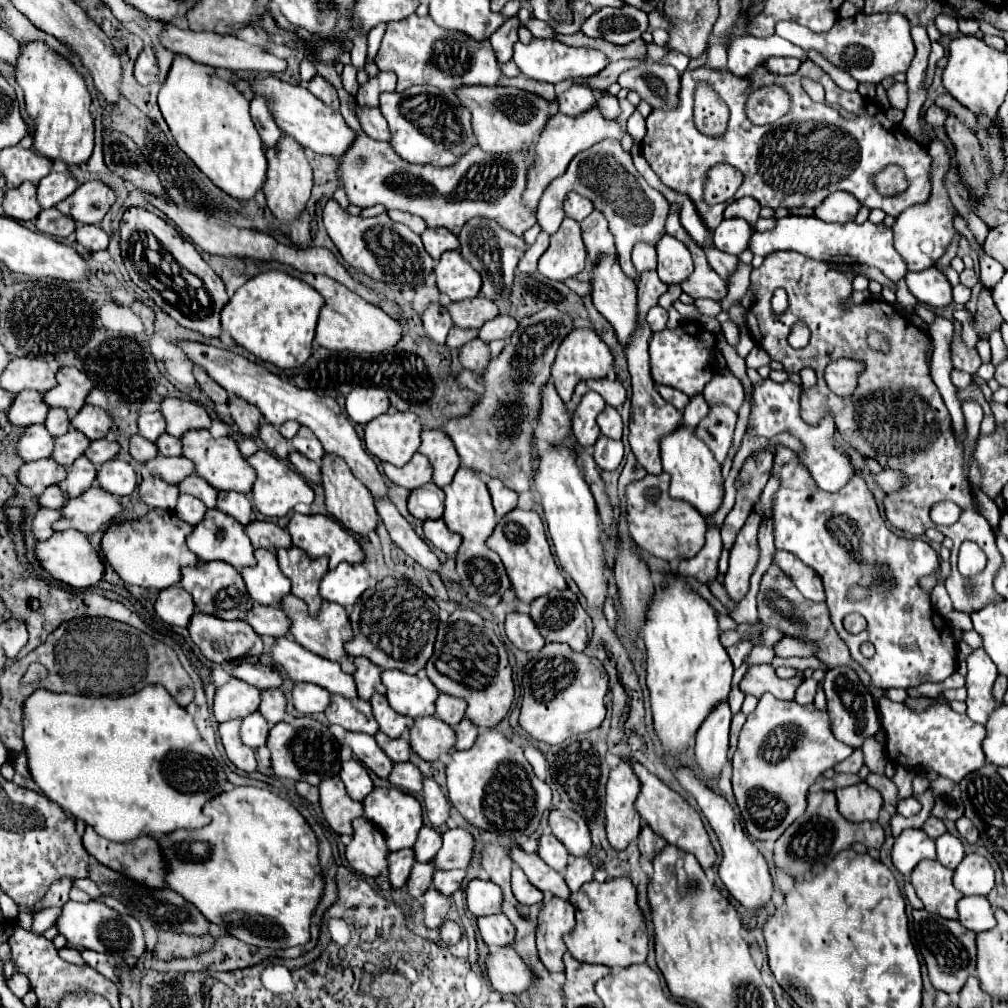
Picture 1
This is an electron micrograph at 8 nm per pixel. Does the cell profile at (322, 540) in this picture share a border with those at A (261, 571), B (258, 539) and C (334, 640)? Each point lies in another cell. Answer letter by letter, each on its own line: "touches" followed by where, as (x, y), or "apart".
A: apart
B: touches (290, 536)
C: apart

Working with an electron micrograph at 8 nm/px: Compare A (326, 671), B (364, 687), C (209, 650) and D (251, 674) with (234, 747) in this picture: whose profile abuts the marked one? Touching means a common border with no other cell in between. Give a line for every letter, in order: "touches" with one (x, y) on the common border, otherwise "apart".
A: apart
B: apart
C: apart
D: apart

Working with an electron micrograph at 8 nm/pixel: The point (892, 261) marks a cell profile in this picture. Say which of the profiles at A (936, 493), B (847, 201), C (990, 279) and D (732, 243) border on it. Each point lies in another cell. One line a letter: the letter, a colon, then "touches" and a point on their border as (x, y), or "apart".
A: touches (798, 252)
B: touches (832, 222)
C: apart
D: touches (750, 239)

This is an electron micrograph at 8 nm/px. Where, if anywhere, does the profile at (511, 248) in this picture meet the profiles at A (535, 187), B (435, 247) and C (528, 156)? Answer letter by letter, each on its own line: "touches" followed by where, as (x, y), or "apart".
A: apart
B: touches (459, 242)
C: touches (490, 218)

